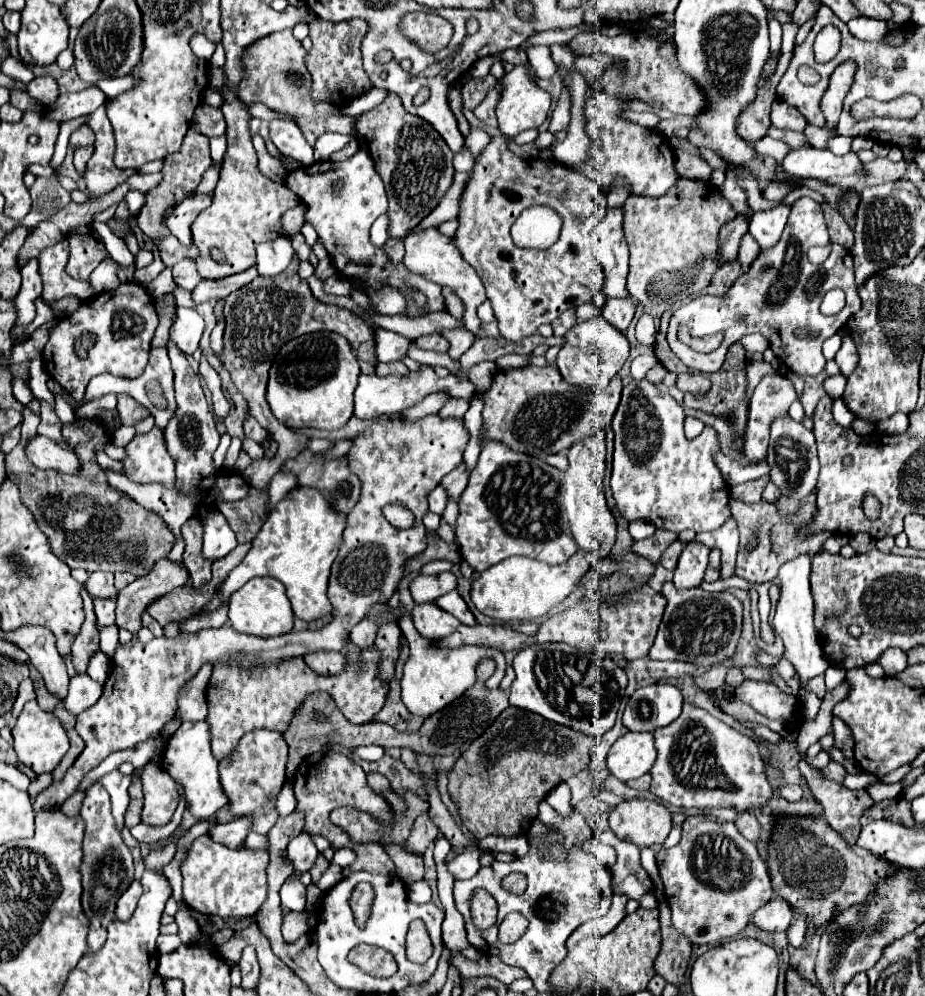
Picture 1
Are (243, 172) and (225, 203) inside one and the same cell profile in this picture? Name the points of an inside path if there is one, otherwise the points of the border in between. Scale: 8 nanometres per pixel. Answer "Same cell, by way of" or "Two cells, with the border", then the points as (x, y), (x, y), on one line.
Same cell, by way of (236, 191)

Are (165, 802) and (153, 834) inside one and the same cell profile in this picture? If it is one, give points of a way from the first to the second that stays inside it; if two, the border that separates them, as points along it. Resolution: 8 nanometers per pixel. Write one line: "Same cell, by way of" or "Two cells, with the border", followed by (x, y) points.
Two cells, with the border (142, 822), (146, 825), (151, 825), (153, 827), (163, 827), (172, 820), (172, 817), (176, 811), (176, 807), (178, 806), (180, 800), (176, 783)

